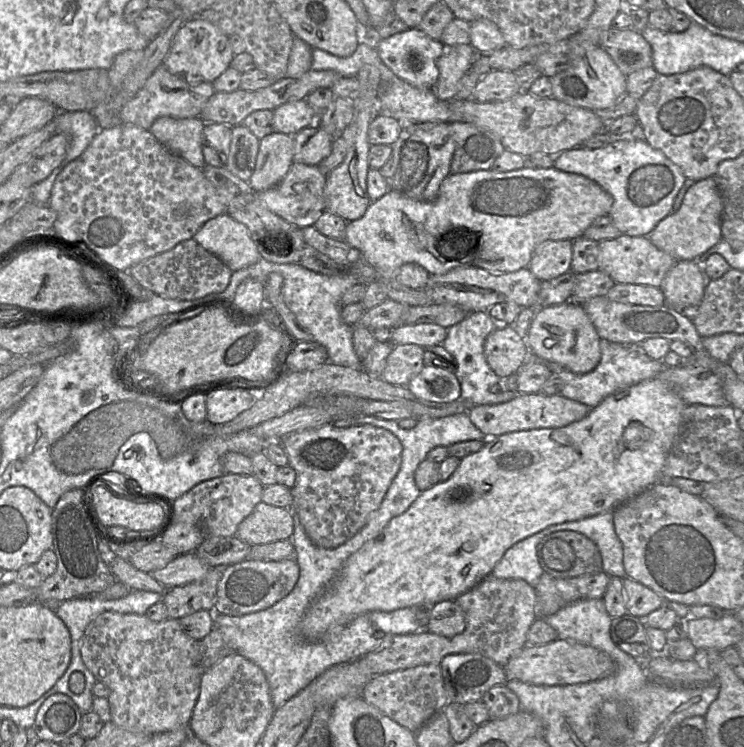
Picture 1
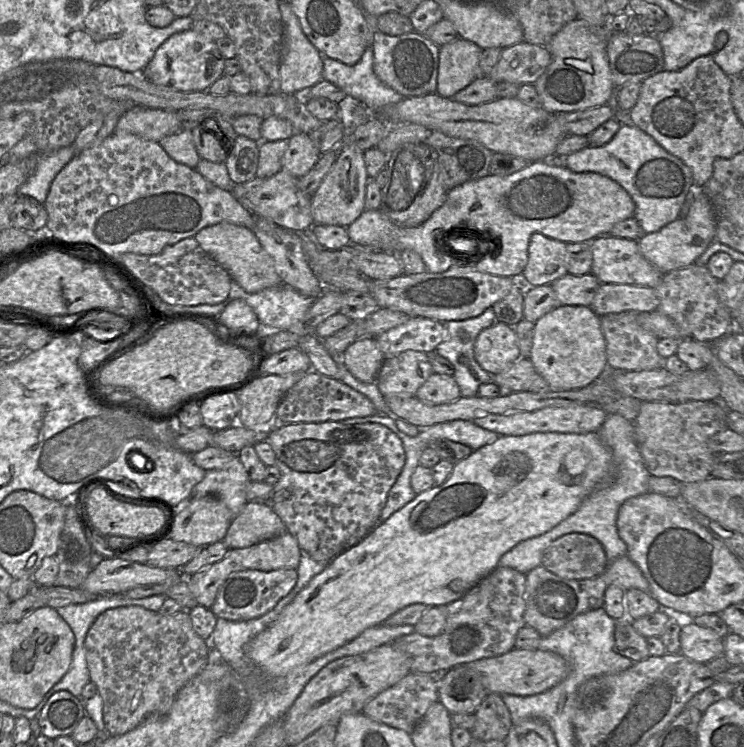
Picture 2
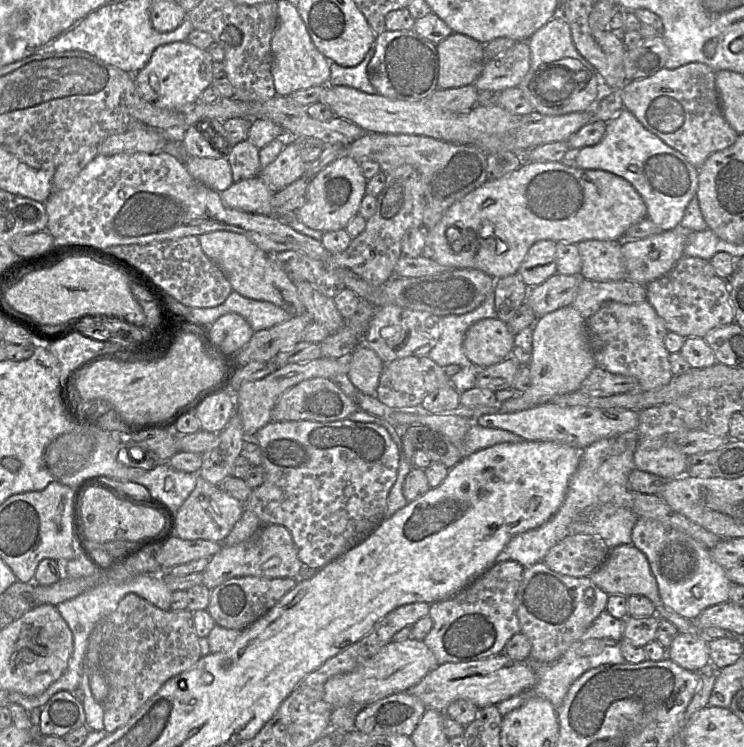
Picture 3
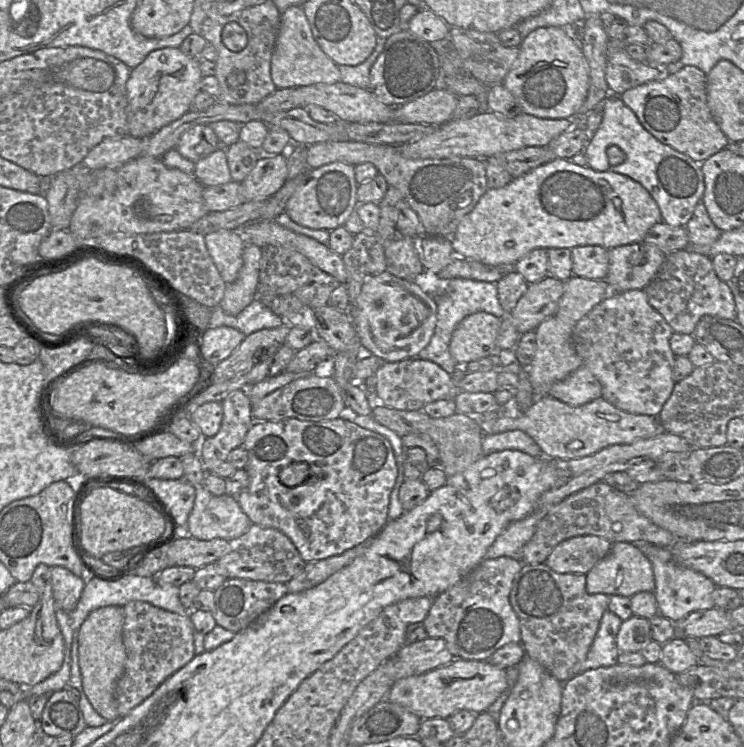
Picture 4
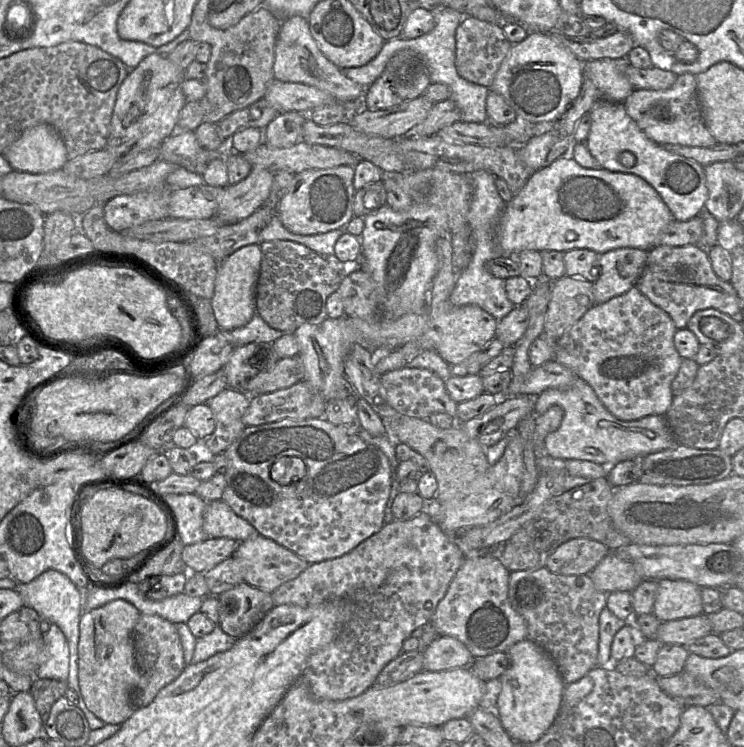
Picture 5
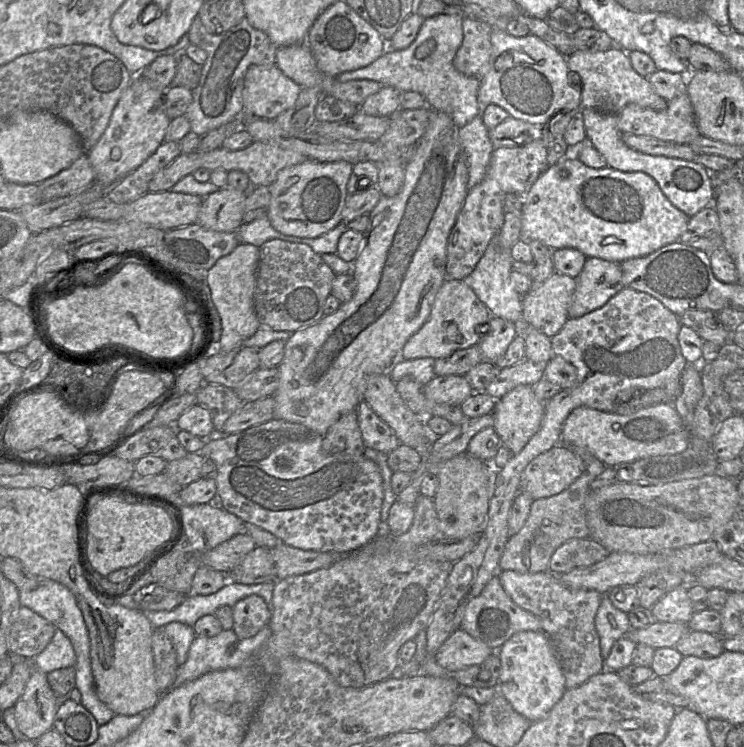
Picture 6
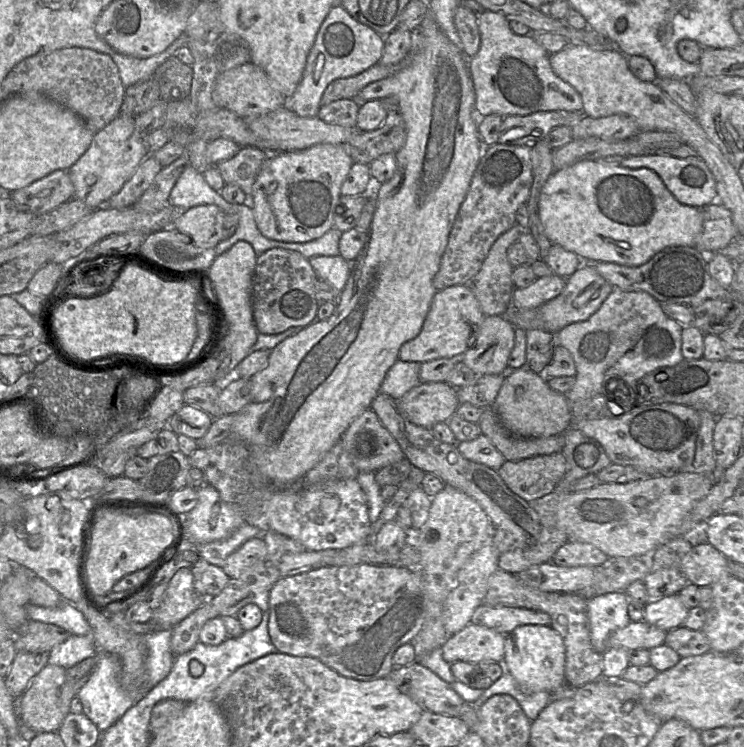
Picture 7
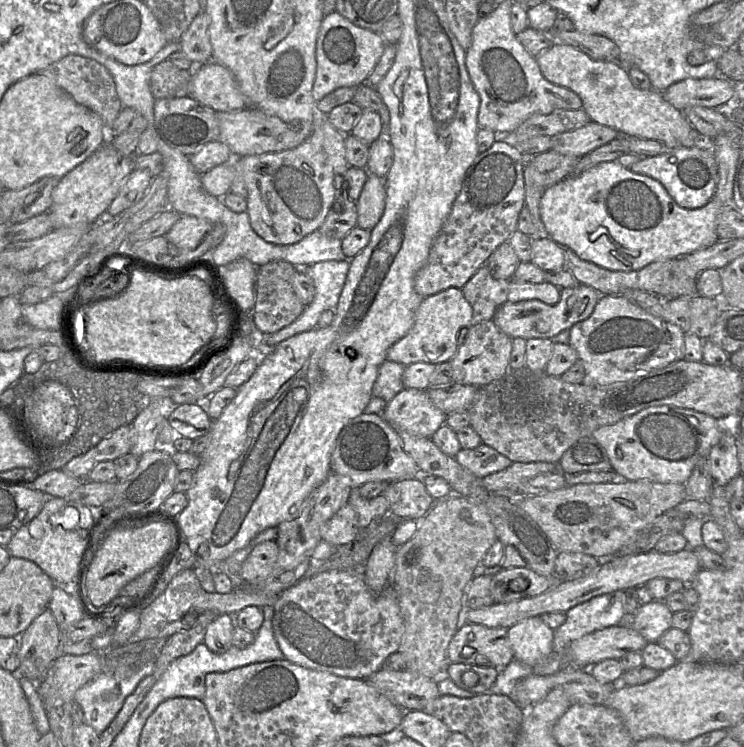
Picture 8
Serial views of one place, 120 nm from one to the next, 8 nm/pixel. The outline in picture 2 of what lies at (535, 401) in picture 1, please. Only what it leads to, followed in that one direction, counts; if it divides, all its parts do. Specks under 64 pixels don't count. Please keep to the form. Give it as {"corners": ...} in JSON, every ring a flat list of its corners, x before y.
{"corners":[[545,407,528,412,488,414,474,419,473,422,484,429,496,432,501,436,520,436,536,432,585,434,597,432,607,419,608,415,610,414,595,407]]}

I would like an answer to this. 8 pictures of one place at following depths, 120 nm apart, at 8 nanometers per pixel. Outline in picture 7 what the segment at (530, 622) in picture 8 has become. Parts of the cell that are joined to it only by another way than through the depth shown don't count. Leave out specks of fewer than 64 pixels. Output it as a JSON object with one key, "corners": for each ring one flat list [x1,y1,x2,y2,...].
{"corners":[[551,626,516,627,506,635,502,664,518,684,530,692,554,693,565,683,565,647,561,636]]}

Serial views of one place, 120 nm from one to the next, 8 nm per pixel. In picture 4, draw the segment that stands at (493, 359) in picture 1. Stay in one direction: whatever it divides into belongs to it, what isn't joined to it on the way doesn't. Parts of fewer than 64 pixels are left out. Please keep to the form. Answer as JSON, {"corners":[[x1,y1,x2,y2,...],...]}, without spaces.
{"corners":[[487,312,465,317,455,328,450,341,450,352,459,365,492,356,497,352,496,339,501,319]]}

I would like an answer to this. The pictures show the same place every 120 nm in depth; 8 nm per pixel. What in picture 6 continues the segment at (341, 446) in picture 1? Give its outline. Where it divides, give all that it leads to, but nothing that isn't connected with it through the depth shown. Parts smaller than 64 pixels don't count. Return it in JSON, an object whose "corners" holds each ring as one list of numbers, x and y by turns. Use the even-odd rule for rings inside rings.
{"corners":[[271,419,262,424,250,427,244,431,231,435,213,435,207,439,203,447,196,453,212,460,217,467,217,493,210,503,219,502,220,507,239,517,246,523,253,524,268,531,281,539,284,544,301,550,318,552,337,552,349,554,364,547,381,534,381,508,384,499,383,477,379,466,366,456,348,454,329,454,322,448,323,436,314,433,302,424,288,422,282,419],[279,461,286,461,286,466,279,465]]}

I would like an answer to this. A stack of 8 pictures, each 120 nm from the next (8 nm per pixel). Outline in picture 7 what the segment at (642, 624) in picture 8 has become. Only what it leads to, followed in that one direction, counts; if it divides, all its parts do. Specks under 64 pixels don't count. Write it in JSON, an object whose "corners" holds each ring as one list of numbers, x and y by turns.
{"corners":[[677,593,660,600,650,600,644,606,644,621,668,632,683,625,689,610]]}

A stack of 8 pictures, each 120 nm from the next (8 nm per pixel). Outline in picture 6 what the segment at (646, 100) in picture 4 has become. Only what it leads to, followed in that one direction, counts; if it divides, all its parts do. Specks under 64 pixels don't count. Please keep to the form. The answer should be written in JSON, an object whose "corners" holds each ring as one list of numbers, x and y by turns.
{"corners":[[687,92,670,100,667,108,662,111,655,111,636,104,629,104,616,115,618,118,618,128,622,134,654,137,662,141,674,142,677,144,689,144,700,136,693,106]]}

